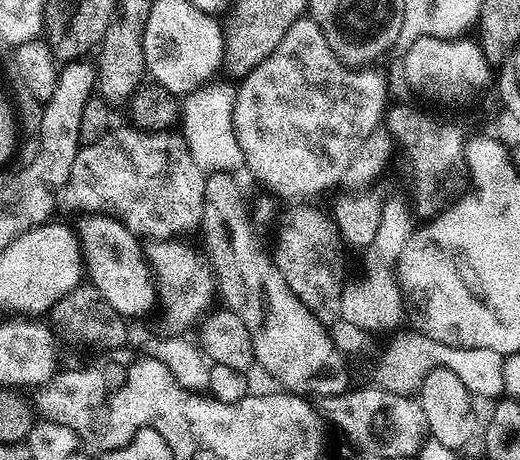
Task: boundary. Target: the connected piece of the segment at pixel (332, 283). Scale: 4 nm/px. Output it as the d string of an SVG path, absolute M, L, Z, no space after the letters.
M291 204L283 214L283 219L279 222L279 231L275 234L275 252L273 251L273 261L285 278L285 283L305 304L305 308L319 319L320 322L327 324L332 321L339 305L341 281L339 282L339 250L335 247L337 243L337 231L332 221L313 206L303 206L307 204Z

